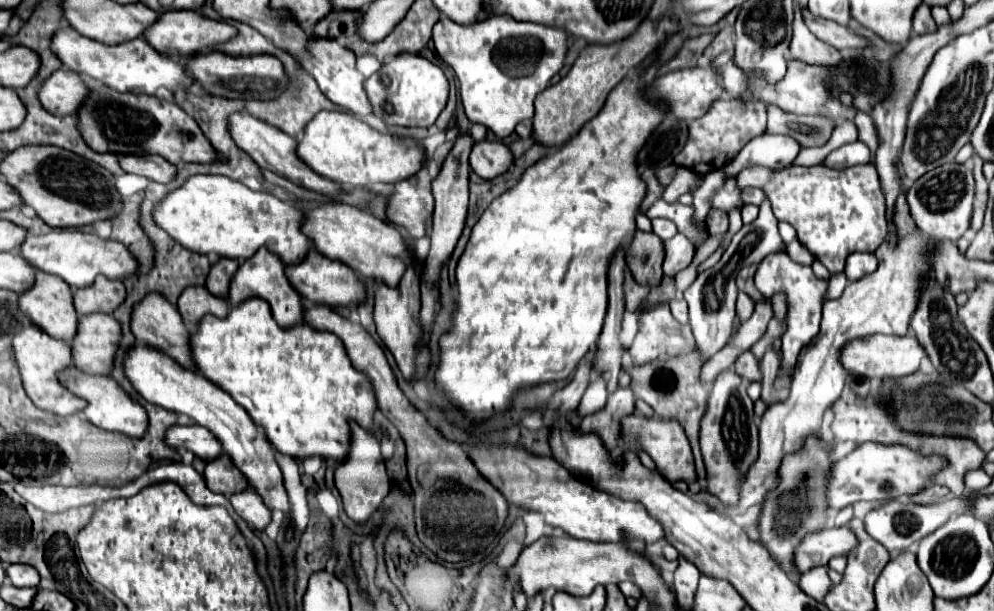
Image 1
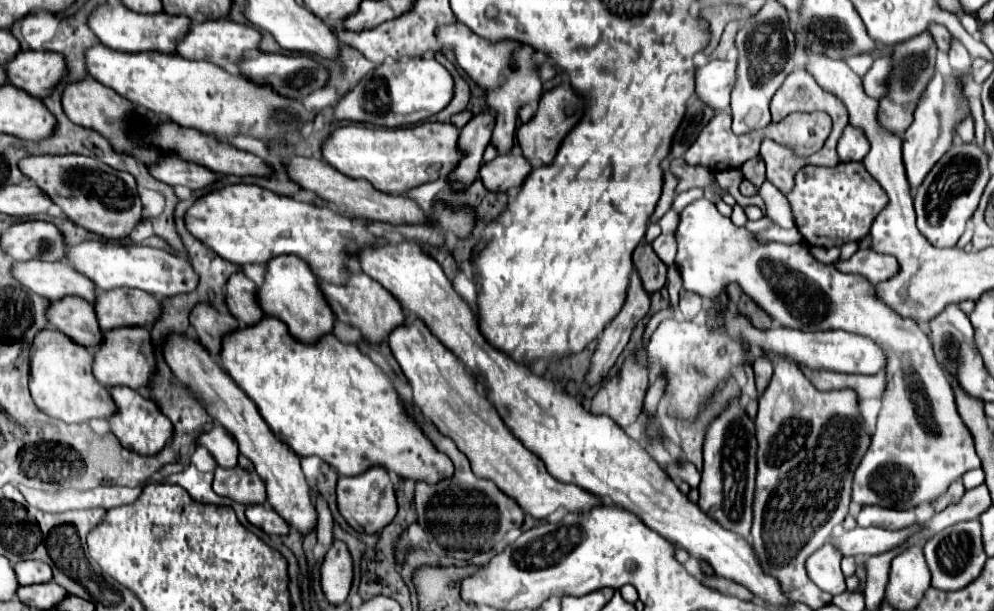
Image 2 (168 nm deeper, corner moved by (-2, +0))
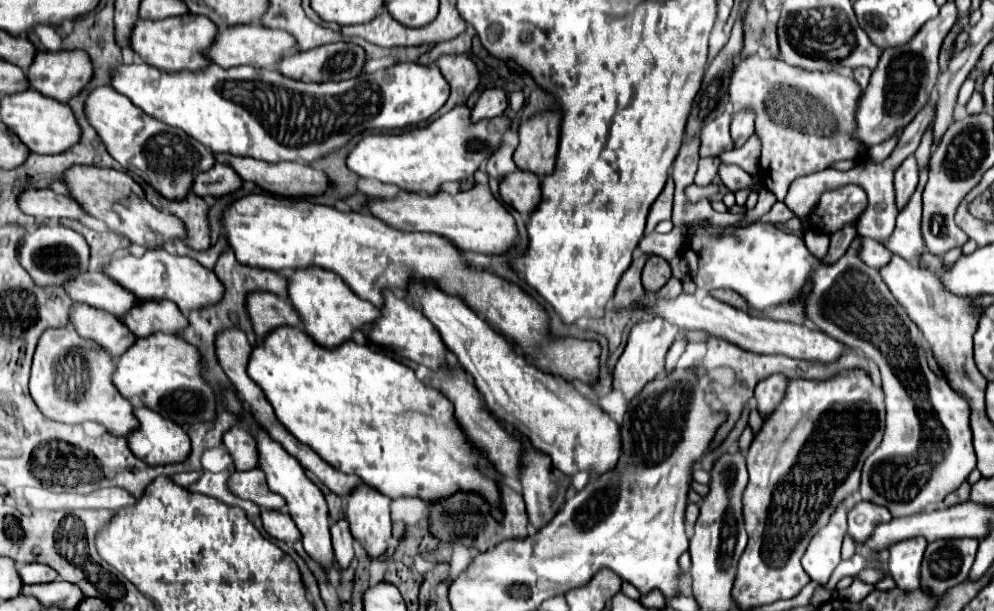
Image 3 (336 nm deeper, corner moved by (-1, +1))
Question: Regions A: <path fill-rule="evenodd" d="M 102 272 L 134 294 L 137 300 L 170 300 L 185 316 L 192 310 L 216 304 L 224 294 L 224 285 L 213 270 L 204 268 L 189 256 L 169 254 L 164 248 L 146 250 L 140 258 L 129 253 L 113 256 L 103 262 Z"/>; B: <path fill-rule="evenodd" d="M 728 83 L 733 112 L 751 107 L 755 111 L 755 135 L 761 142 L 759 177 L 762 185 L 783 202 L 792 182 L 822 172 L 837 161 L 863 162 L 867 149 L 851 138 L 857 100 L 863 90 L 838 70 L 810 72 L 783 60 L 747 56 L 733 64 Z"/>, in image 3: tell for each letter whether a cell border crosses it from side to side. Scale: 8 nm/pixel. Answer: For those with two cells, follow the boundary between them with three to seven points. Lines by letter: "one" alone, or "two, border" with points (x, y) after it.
A: one
B: one

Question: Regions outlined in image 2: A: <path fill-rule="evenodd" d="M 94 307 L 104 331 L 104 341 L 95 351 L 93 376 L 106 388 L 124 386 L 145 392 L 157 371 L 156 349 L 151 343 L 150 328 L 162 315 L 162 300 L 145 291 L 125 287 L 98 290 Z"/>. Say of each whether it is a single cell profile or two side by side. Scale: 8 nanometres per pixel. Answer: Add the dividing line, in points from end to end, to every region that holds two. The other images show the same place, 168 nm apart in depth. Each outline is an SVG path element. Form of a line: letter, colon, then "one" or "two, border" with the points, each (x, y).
A: two, border (149, 328), (146, 326), (130, 325), (104, 332)

